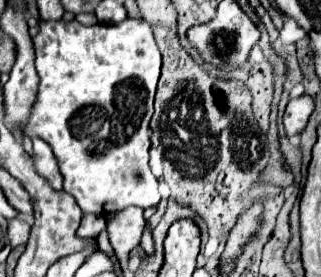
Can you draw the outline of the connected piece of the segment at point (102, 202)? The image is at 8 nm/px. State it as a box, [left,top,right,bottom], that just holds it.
[27,20,161,216]

